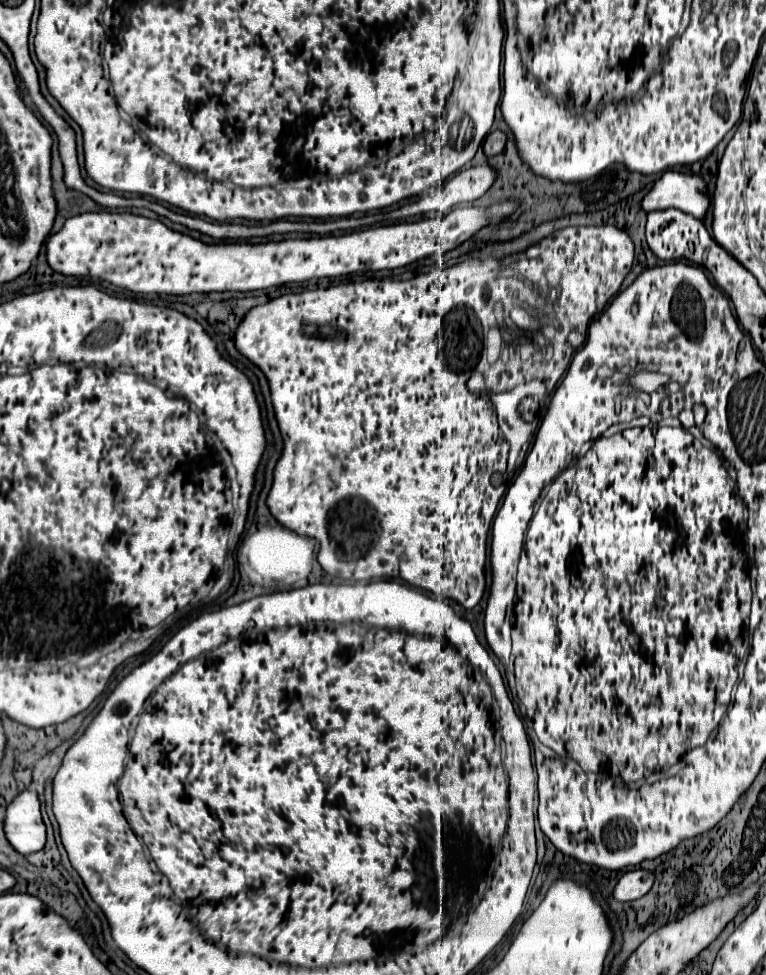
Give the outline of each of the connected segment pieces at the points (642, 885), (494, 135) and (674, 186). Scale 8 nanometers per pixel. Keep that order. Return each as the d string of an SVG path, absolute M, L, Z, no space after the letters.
M650 870L626 872L614 888L614 898L620 902L630 902L646 896L654 884L654 874Z
M494 130L488 134L488 138L484 142L484 152L486 152L486 156L496 156L504 150L504 146L506 146L506 132Z
M674 170L664 172L642 200L644 212L676 208L698 220L706 218L708 206L710 198L706 182L696 174L682 174Z

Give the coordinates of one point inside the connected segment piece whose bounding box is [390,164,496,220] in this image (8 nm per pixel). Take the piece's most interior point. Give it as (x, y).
(467, 185)

